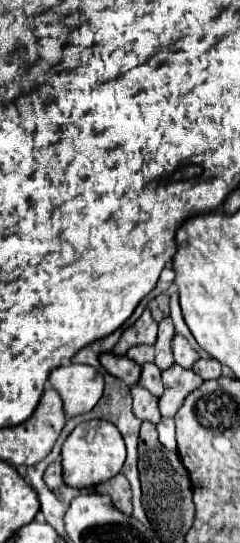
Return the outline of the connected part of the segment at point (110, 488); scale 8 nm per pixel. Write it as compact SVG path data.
M118 473L116 477L96 485L96 491L104 493L104 495L110 495L114 505L118 509L122 509L122 513L128 513L128 515L132 513L132 501L130 501L132 499L132 491L130 491L128 479L122 473Z

